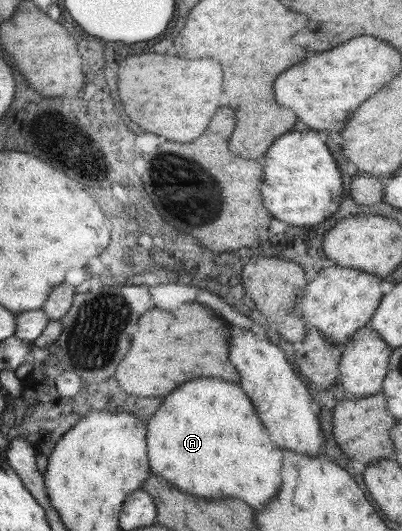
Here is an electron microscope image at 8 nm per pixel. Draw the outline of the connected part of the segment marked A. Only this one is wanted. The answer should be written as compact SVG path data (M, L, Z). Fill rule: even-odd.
M196 378L192 382L184 382L182 386L166 394L158 410L145 424L149 470L174 484L177 489L206 498L234 496L254 510L264 508L266 500L270 500L270 496L278 492L282 452L270 444L269 432L257 417L246 393L236 383L224 382L218 378Z

